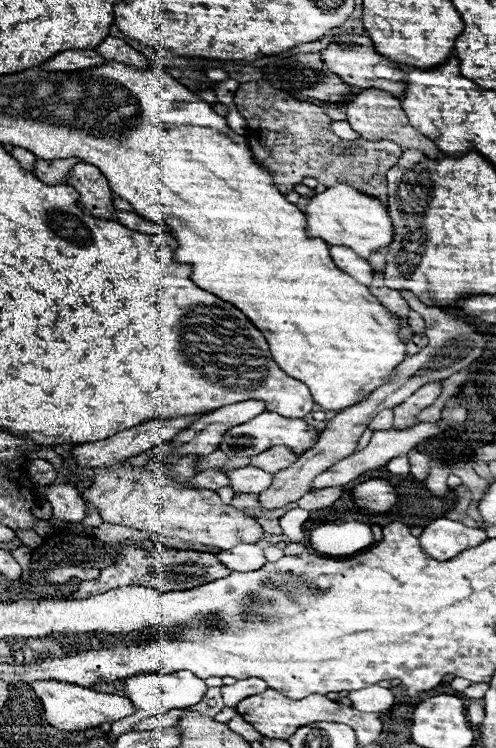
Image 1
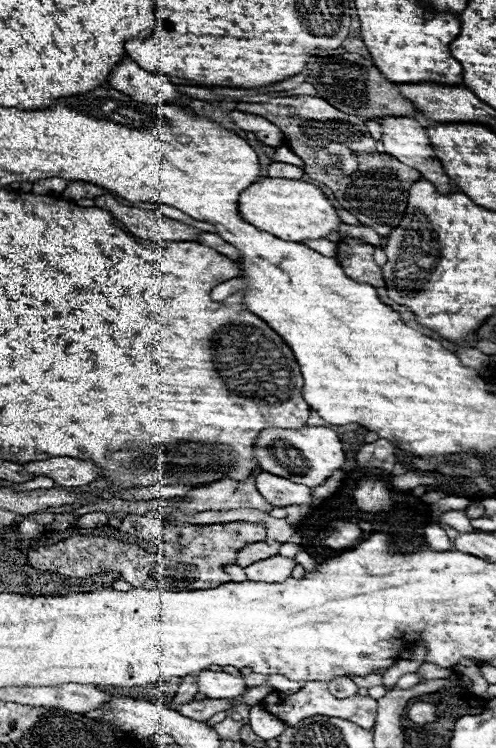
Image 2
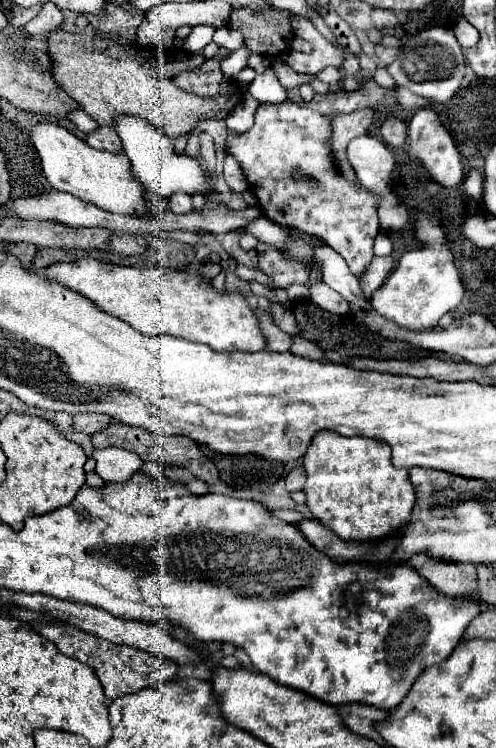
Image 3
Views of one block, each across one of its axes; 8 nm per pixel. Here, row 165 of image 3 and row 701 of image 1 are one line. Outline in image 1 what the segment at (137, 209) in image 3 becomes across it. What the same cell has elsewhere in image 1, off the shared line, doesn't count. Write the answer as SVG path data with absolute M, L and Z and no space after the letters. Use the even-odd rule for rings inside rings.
M36 680L36 682L30 682L30 688L36 692L36 696L44 704L44 720L50 726L58 730L66 730L66 732L94 728L104 722L118 722L124 716L130 716L134 712L132 702L128 698L94 692L78 684L68 684L68 682L58 682L58 680Z

